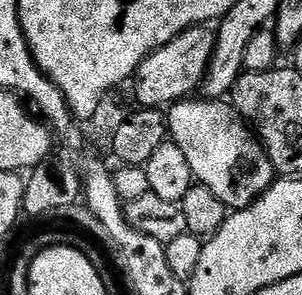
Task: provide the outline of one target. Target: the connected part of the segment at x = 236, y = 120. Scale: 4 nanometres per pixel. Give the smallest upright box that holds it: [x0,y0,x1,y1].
[166,100,274,211]

